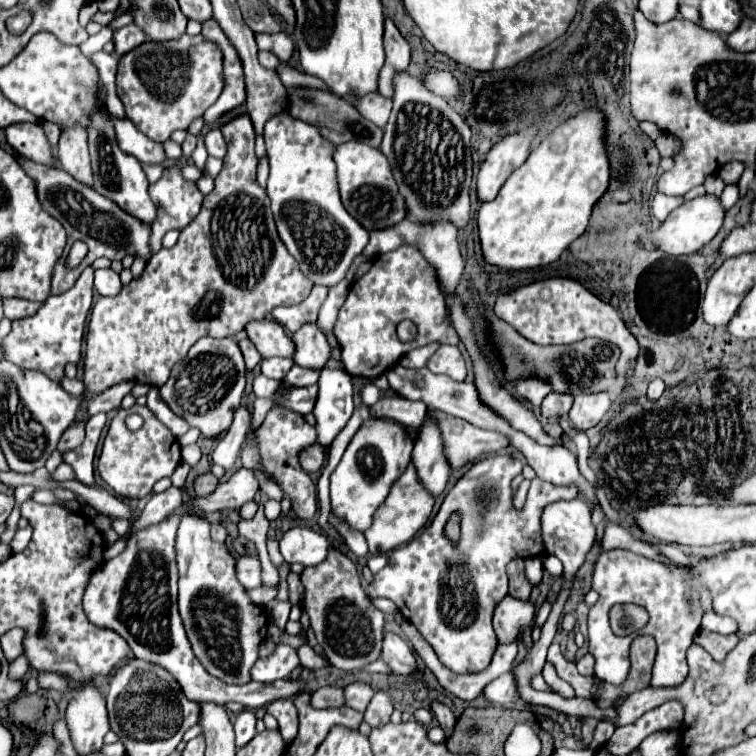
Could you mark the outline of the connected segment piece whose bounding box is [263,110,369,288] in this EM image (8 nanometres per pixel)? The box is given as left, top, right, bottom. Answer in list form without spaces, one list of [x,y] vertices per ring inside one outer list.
[[[287,110],[277,114],[277,118],[271,118],[265,124],[263,130],[265,136],[265,146],[267,146],[267,156],[271,164],[271,174],[267,180],[267,194],[271,198],[271,210],[275,214],[275,224],[281,240],[285,242],[287,250],[295,260],[299,262],[301,272],[315,284],[315,286],[325,286],[333,288],[341,278],[345,278],[351,262],[355,256],[359,256],[365,248],[365,242],[369,242],[369,232],[355,220],[351,214],[343,208],[341,198],[339,198],[339,188],[337,188],[337,172],[335,172],[335,162],[333,162],[333,152],[335,144],[325,140],[313,124],[307,124],[299,118],[293,118]]]

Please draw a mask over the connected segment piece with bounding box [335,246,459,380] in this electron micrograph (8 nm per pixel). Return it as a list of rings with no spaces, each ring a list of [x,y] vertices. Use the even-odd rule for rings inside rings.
[[[401,246],[389,254],[381,254],[365,278],[351,286],[347,300],[339,310],[335,336],[341,344],[341,358],[347,372],[369,380],[381,376],[389,366],[395,366],[401,356],[415,348],[431,342],[459,344],[455,328],[445,320],[445,302],[437,286],[435,270],[413,246]],[[401,320],[411,320],[417,326],[415,340],[401,342],[397,338],[395,328]]]

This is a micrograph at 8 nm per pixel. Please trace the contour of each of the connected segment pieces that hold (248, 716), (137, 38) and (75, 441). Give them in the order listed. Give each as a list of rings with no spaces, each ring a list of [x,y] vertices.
[[[241,712],[237,718],[235,718],[235,744],[237,744],[237,748],[241,748],[241,746],[245,746],[257,732],[255,732],[255,716],[253,716],[253,712]]]
[[[129,24],[129,26],[125,26],[125,28],[115,30],[115,38],[113,38],[113,42],[115,42],[115,52],[117,52],[117,56],[123,56],[123,54],[127,54],[129,50],[133,50],[135,46],[143,44],[145,40],[147,40],[145,32],[143,32],[137,24]]]
[[[83,420],[83,422],[79,422],[79,424],[69,426],[69,428],[65,430],[65,434],[61,436],[61,440],[59,440],[59,446],[57,446],[57,448],[59,448],[59,452],[67,452],[67,450],[71,450],[71,448],[79,446],[83,438],[85,438],[85,420]]]

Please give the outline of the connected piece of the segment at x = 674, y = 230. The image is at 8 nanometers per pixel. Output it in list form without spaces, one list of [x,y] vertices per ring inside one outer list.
[[[707,194],[703,198],[685,202],[677,210],[673,210],[669,214],[669,218],[665,222],[661,222],[657,230],[651,232],[651,242],[653,242],[655,250],[661,250],[663,254],[669,254],[669,256],[693,254],[699,248],[703,248],[709,240],[715,238],[715,234],[719,232],[719,228],[723,224],[723,218],[725,218],[725,214],[723,214],[721,202],[717,198],[713,198],[711,194]]]

